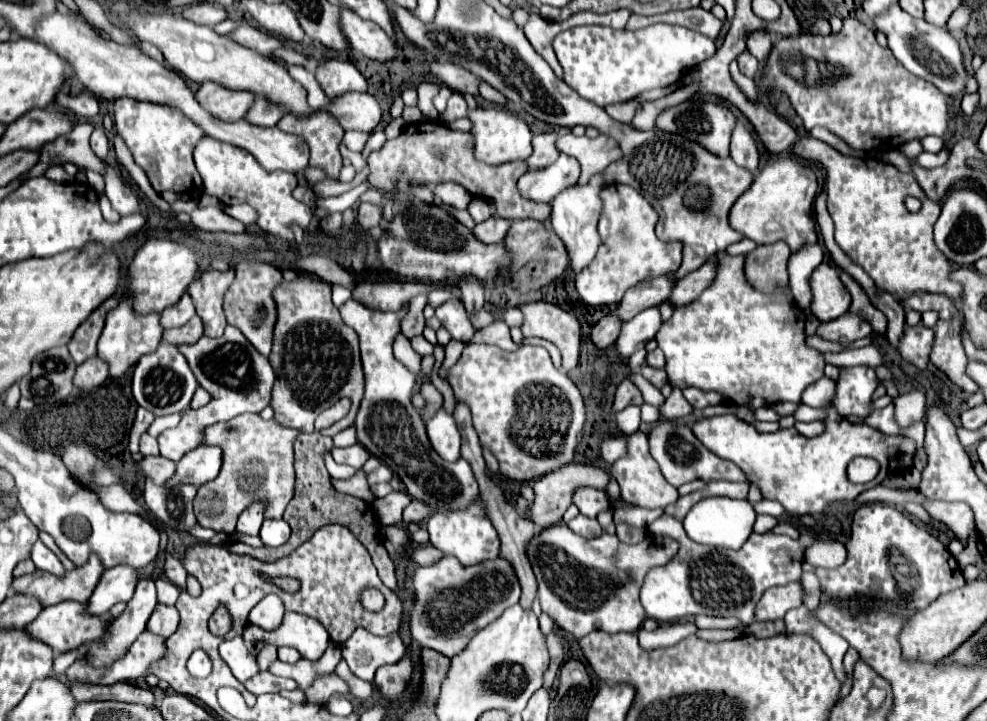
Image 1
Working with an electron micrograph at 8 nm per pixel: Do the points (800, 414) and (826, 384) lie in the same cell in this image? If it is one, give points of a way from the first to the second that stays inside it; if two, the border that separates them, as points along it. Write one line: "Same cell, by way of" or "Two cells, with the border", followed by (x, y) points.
Two cells, with the border (801, 403), (807, 404), (808, 406), (814, 408), (823, 408), (825, 406), (828, 406)

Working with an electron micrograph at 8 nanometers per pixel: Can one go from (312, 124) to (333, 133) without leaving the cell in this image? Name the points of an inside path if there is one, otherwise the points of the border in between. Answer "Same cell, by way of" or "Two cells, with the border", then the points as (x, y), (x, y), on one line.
Same cell, by way of (313, 124)

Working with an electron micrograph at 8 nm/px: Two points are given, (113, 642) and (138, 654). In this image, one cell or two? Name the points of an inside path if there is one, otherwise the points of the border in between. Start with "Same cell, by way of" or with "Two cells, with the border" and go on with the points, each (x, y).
Two cells, with the border (100, 667), (110, 667), (118, 658), (121, 658), (129, 650), (129, 647), (136, 641), (136, 638), (139, 638), (139, 635), (146, 629)

